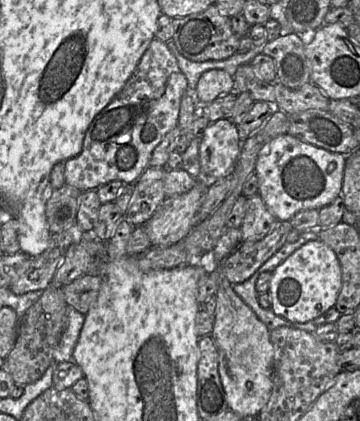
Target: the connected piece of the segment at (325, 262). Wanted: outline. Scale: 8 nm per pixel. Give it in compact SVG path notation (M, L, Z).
M320 239L311 240L272 271L268 290L270 308L276 315L293 323L306 323L334 307L341 288L342 270L334 250Z

